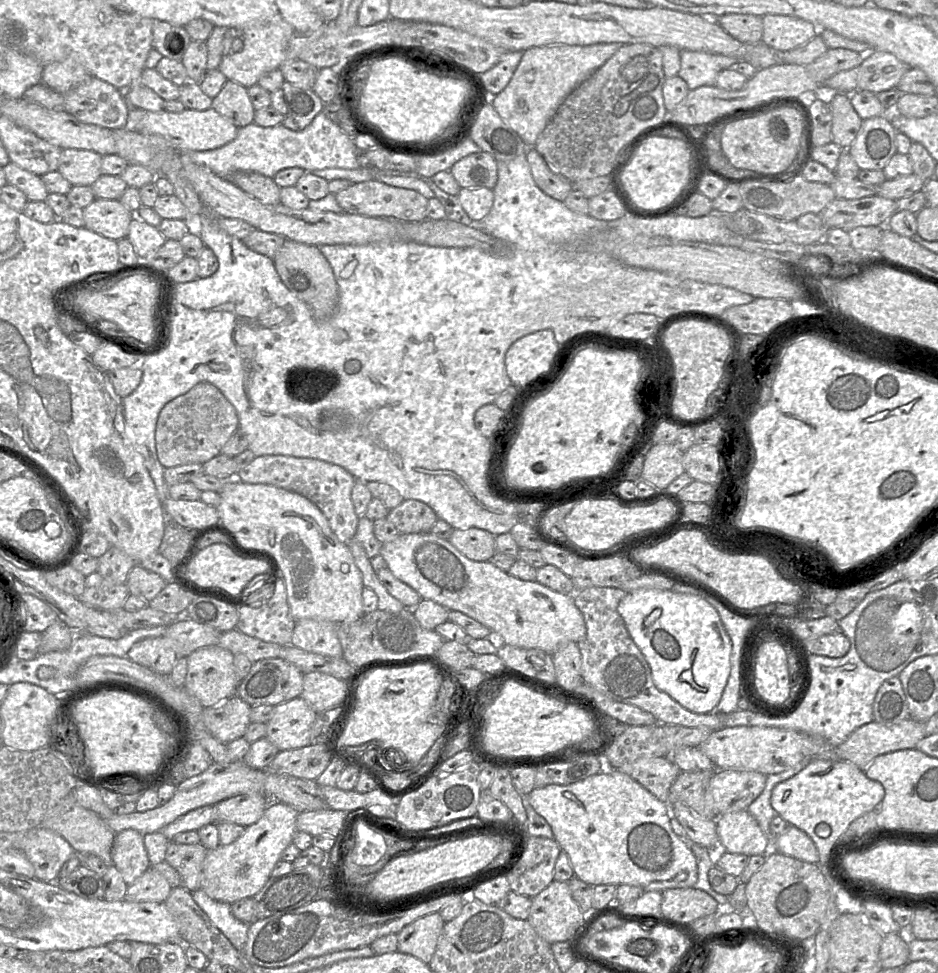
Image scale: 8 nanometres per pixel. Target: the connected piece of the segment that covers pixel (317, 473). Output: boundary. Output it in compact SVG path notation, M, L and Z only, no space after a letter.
M262 455L239 469L234 478L244 483L268 484L296 492L321 510L340 542L348 543L355 537L359 516L355 512L351 492L356 479L339 465L313 458Z

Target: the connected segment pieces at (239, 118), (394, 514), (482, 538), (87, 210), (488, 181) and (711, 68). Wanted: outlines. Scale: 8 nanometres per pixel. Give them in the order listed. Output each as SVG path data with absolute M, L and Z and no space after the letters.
M227 80L221 91L212 99L211 108L238 129L254 122L255 109L247 88L232 80Z
M415 499L403 500L386 518L401 534L428 533L438 520L432 508Z
M454 529L449 542L473 561L490 561L495 552L495 535L479 529Z
M95 198L83 208L84 227L116 241L127 238L134 215L120 200Z
M483 151L460 159L449 171L461 188L493 190L498 181L497 161Z
M684 50L680 52L677 75L686 82L689 91L702 86L715 86L718 74L737 61L723 55Z

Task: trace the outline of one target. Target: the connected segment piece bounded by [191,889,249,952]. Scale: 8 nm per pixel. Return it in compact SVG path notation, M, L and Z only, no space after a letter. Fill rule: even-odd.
M203 889L195 890L192 897L216 926L239 951L243 951L247 941L249 923L238 920L232 913L231 904L215 900Z

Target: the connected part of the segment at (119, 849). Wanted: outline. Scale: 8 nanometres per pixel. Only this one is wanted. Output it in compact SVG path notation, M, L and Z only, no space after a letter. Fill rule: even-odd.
M134 829L115 834L111 856L127 885L132 884L151 866L144 845L144 835Z

